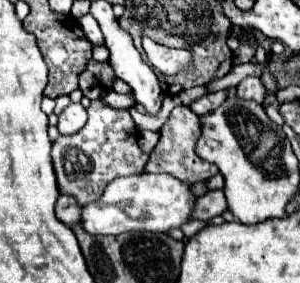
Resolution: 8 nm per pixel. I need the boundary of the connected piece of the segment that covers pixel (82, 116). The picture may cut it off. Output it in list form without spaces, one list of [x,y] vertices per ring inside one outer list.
[[[70,103],[70,107],[64,109],[58,121],[58,131],[60,135],[74,135],[86,125],[86,109],[80,103]]]

